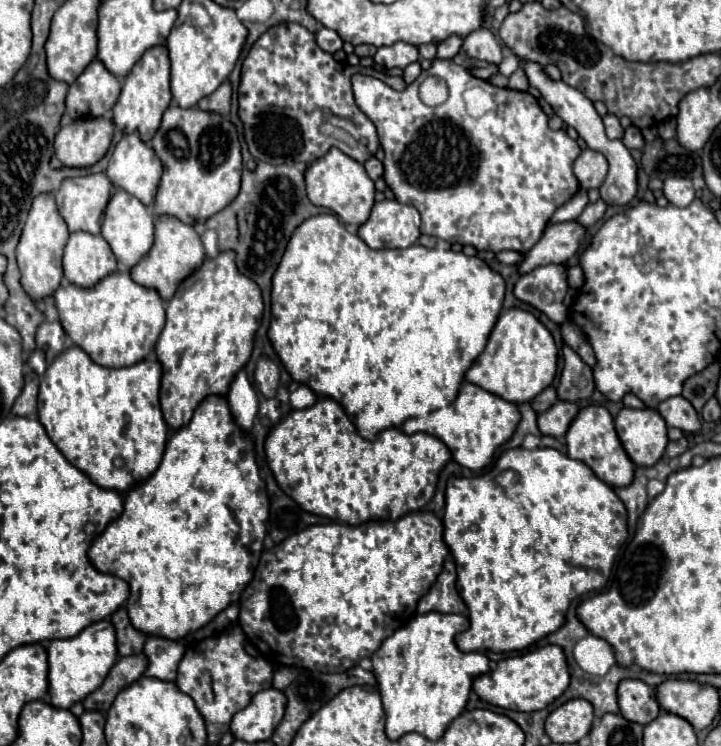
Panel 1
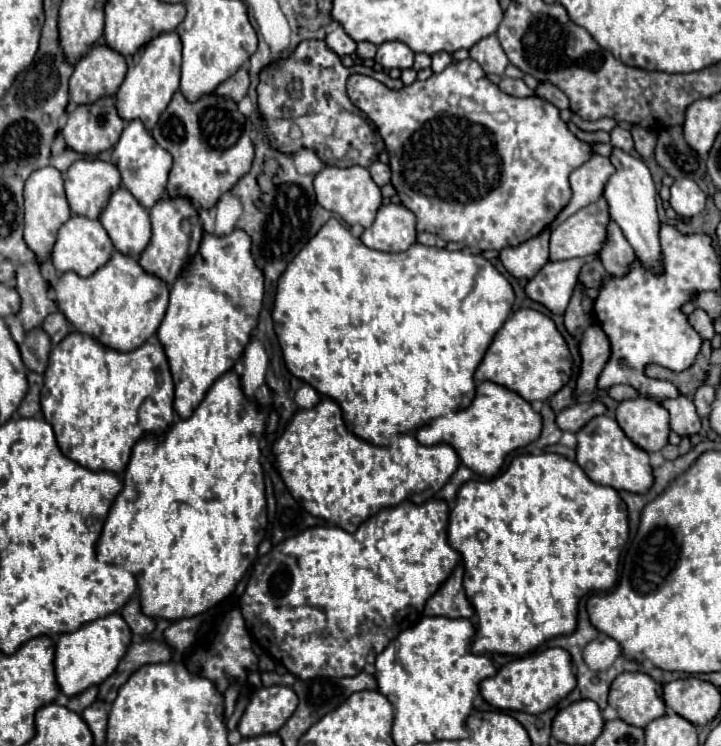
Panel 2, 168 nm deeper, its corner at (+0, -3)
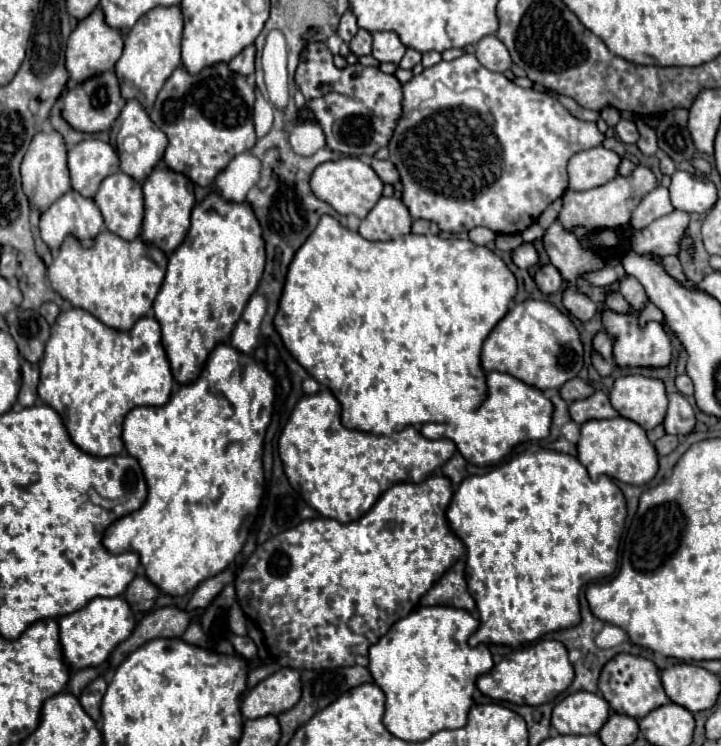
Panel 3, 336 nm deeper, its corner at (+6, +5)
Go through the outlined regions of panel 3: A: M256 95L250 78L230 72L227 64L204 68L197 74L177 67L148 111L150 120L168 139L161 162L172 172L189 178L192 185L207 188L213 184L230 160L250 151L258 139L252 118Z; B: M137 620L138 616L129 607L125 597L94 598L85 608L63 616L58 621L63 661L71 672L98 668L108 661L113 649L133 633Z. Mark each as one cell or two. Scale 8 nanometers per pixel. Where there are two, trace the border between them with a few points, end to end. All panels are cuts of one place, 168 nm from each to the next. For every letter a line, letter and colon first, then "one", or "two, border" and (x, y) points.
A: one
B: one

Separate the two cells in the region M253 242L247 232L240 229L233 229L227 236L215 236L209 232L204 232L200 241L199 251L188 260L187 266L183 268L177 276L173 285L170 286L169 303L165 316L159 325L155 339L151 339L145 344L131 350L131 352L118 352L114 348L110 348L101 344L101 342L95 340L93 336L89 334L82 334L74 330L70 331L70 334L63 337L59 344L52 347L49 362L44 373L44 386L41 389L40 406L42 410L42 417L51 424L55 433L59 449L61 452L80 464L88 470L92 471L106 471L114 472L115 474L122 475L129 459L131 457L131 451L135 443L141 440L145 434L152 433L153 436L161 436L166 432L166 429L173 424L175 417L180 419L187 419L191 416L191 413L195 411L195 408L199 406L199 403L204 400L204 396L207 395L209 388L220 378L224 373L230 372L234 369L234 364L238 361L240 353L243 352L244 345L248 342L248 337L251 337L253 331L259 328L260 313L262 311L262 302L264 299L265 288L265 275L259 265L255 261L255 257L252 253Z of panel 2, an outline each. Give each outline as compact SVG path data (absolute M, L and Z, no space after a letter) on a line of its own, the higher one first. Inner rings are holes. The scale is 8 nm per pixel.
M233 229L222 237L204 232L199 251L188 260L187 266L170 286L169 303L155 340L163 345L167 355L175 387L174 411L177 418L190 417L216 380L234 369L248 337L260 326L258 319L264 299L265 275L255 261L252 246L249 234L240 229Z
M74 330L52 347L44 373L40 406L42 417L51 424L61 452L88 470L114 472L122 475L135 443L145 434L161 436L173 424L175 387L163 345L151 339L131 350L118 352L95 340L89 334Z

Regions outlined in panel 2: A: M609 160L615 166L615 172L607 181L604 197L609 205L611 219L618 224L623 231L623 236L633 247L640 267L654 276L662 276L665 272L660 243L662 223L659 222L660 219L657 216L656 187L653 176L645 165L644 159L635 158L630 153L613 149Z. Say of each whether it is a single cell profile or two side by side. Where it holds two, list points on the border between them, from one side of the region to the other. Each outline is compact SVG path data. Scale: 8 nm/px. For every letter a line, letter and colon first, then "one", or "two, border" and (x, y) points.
A: one

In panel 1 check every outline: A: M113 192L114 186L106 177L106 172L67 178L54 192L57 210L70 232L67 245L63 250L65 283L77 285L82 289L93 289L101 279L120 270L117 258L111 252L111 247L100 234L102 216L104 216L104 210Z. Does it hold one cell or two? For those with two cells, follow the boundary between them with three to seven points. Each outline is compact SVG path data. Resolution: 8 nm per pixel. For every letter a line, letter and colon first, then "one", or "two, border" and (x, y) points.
A: two, border (70, 233), (86, 231), (99, 234)

